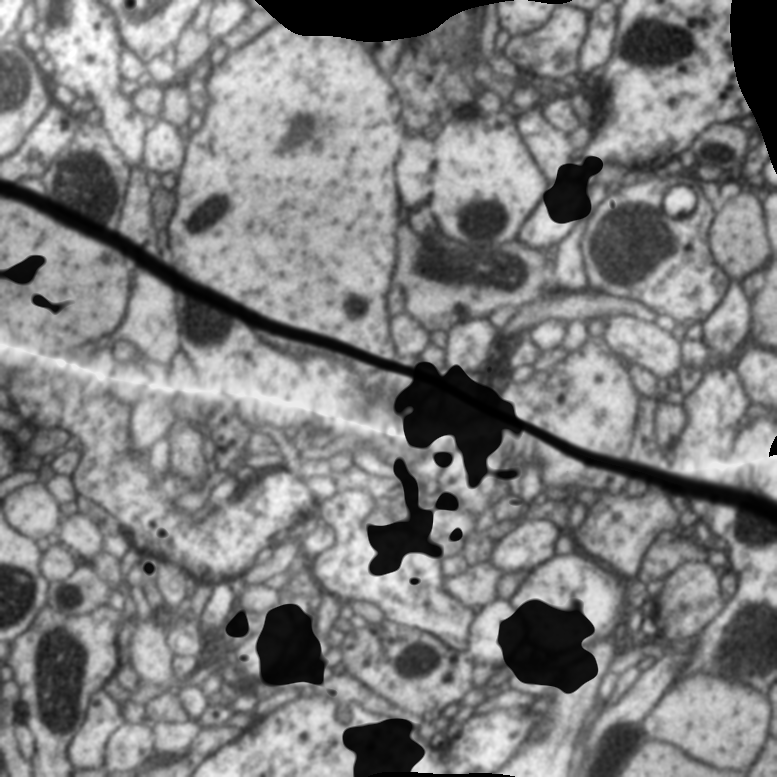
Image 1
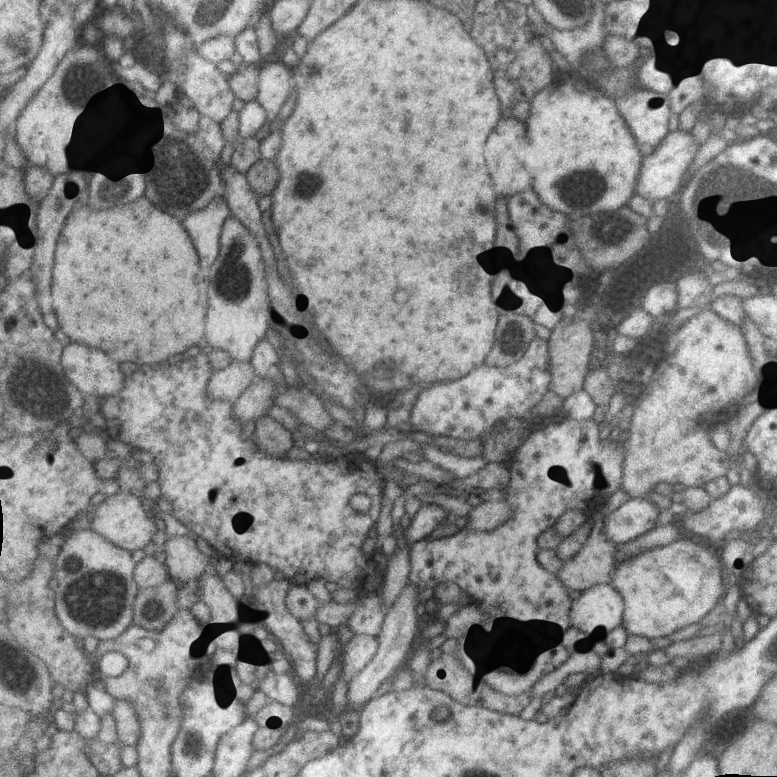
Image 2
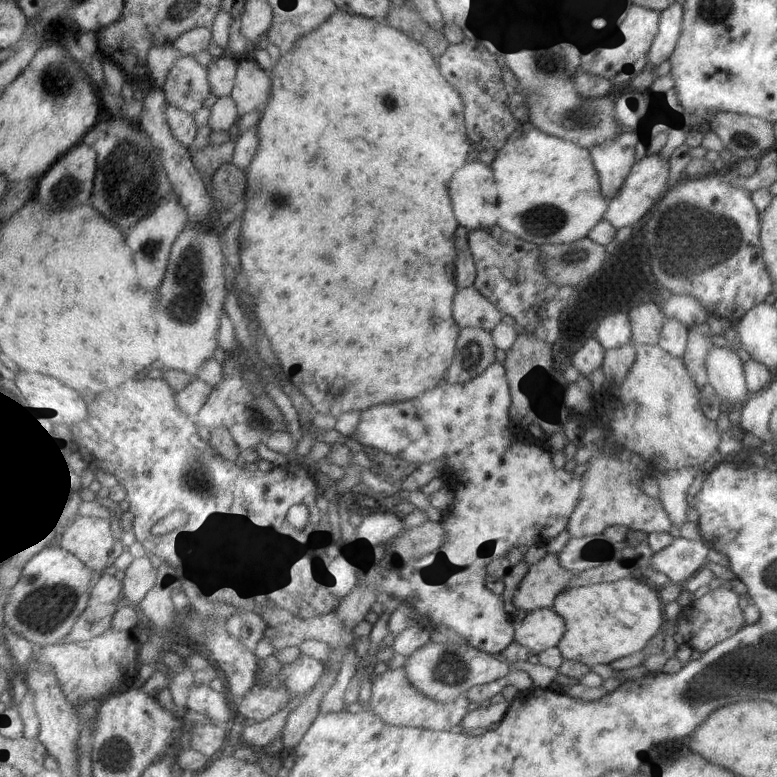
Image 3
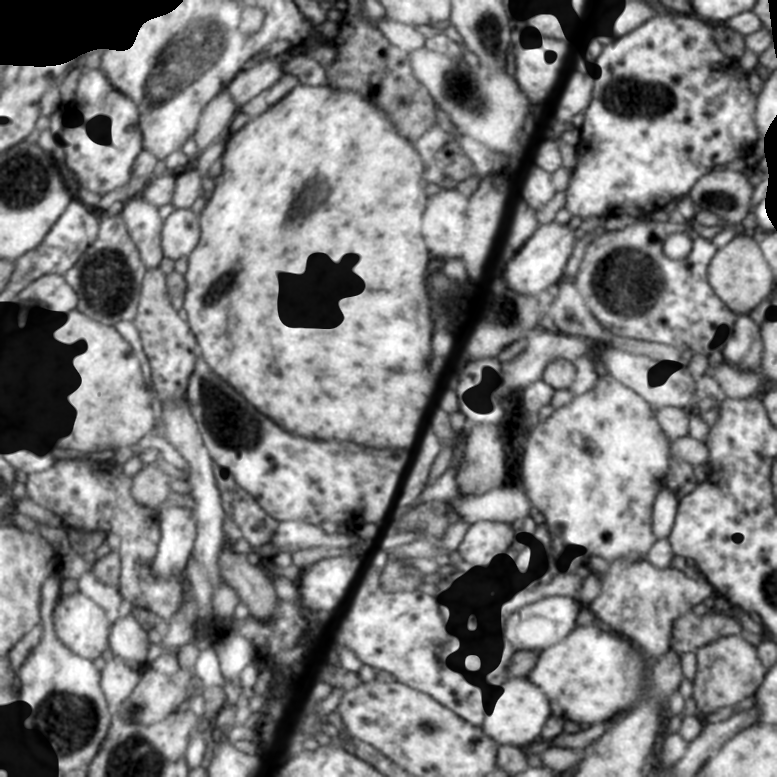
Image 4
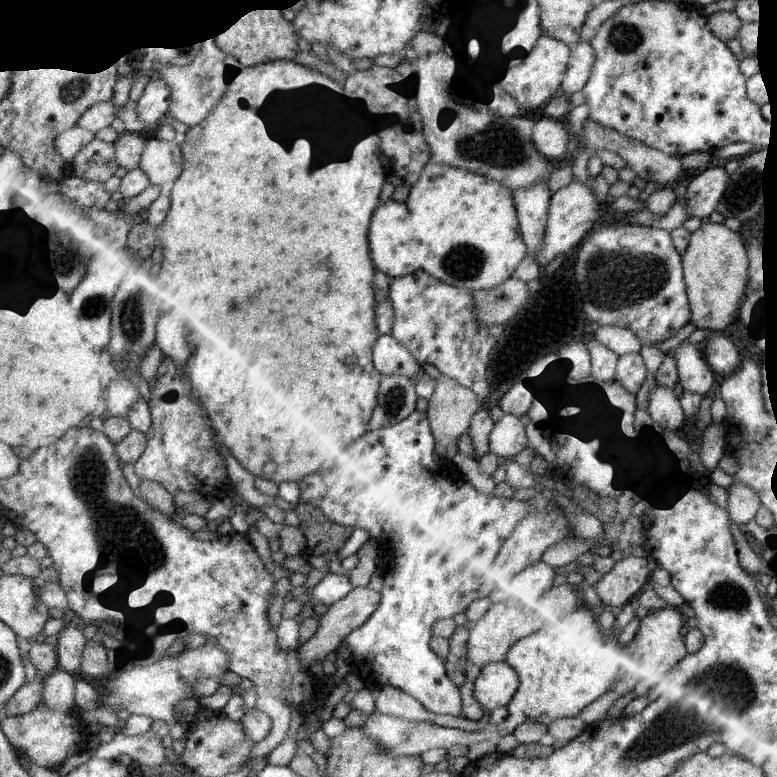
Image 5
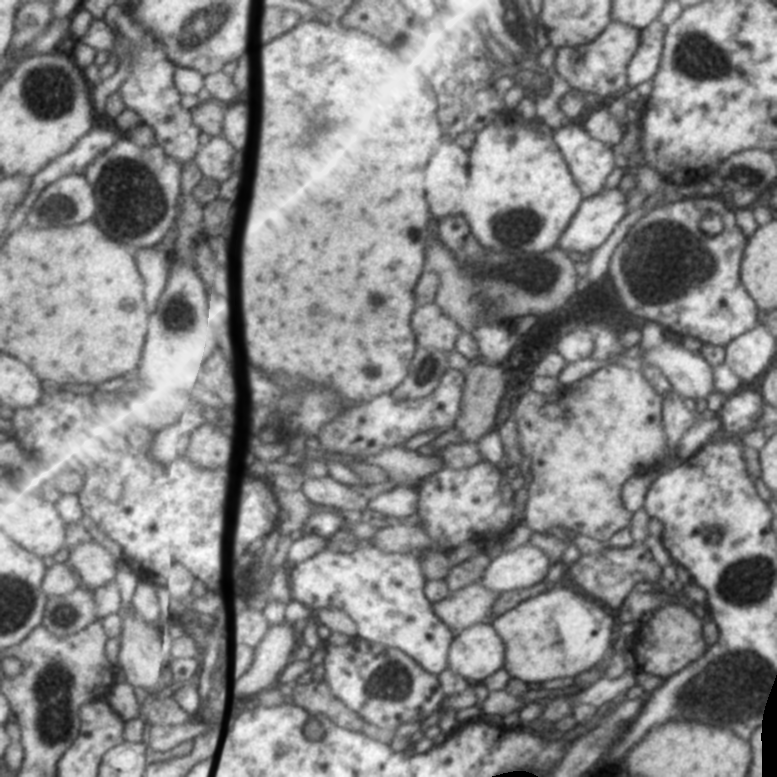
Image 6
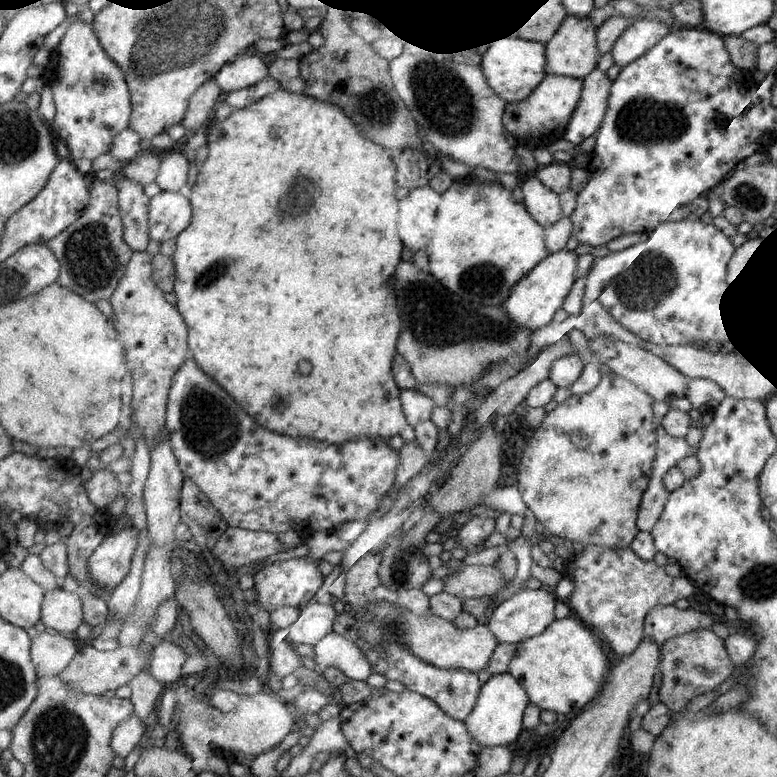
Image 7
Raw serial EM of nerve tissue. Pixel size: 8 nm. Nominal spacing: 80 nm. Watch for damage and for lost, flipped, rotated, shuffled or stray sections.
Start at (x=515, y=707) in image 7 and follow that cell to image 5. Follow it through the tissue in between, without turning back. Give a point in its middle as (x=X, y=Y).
(x=496, y=687)

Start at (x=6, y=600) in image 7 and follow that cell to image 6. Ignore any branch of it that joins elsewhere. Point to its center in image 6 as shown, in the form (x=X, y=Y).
(x=38, y=525)

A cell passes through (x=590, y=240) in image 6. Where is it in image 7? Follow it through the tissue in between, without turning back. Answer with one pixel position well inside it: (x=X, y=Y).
(x=533, y=304)

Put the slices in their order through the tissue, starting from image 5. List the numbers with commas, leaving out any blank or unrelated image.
5, 3, 2, 6, 1, 4, 7

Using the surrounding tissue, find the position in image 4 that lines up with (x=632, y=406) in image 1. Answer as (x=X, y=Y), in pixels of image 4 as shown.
(x=662, y=442)

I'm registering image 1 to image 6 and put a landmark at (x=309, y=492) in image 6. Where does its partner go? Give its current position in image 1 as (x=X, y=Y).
(x=331, y=478)

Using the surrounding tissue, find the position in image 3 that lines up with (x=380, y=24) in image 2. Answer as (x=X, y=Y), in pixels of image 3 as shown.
(x=352, y=44)

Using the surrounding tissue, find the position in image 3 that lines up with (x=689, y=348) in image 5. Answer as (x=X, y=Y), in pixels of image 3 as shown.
(x=760, y=318)

